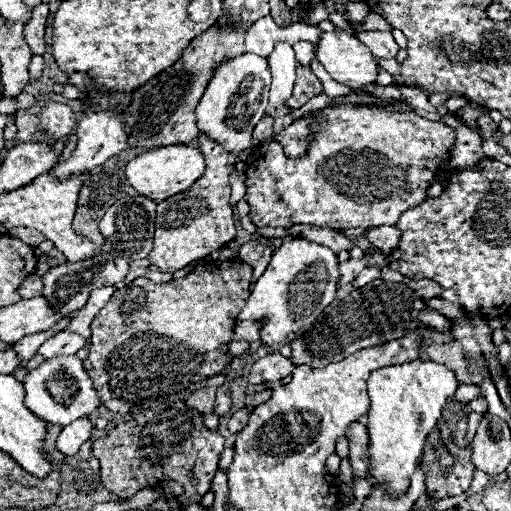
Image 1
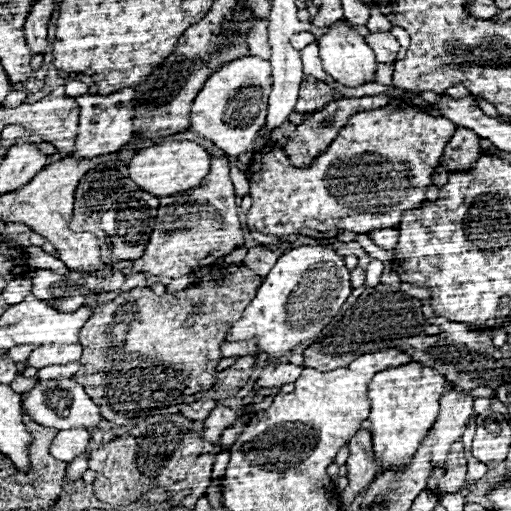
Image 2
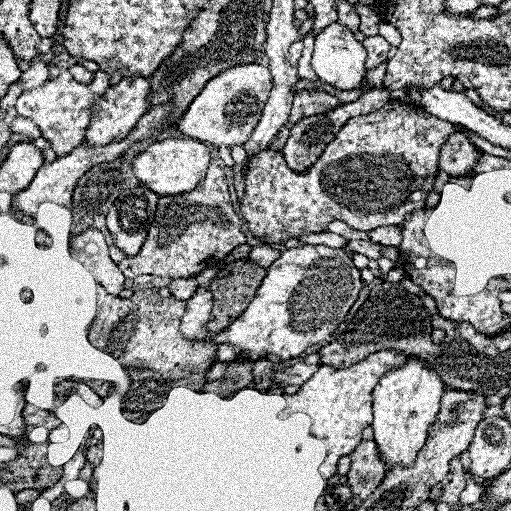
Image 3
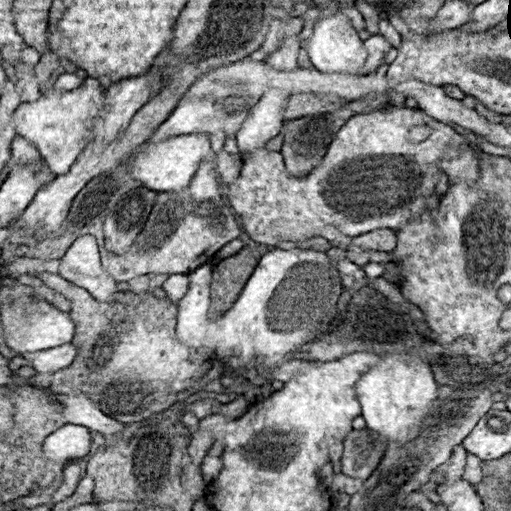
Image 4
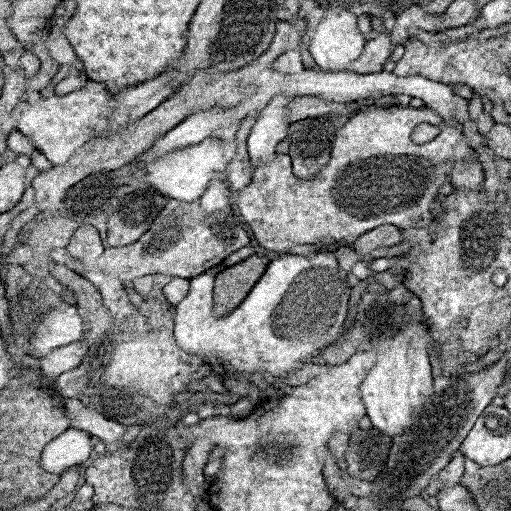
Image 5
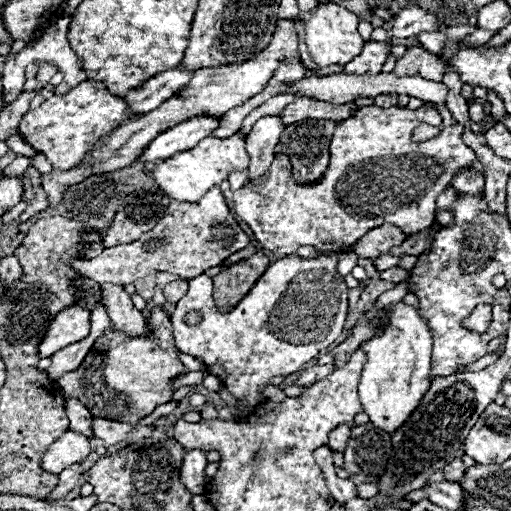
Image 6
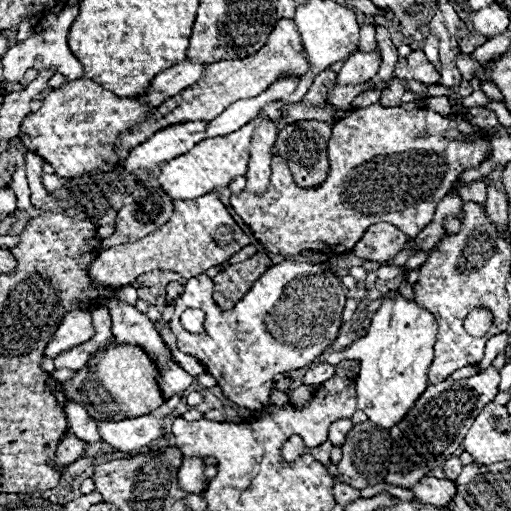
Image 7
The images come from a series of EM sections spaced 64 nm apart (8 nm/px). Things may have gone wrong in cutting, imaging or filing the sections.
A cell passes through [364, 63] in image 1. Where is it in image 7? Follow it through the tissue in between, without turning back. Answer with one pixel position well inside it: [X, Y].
[330, 32]

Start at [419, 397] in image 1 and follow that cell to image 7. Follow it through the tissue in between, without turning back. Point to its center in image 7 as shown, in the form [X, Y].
[394, 358]

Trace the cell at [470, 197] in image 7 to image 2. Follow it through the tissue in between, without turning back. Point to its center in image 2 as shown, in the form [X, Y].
[464, 150]

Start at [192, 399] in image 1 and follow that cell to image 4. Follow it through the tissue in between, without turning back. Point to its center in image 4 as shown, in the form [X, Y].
[202, 409]

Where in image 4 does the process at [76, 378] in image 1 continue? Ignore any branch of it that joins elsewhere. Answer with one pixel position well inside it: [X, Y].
[77, 410]

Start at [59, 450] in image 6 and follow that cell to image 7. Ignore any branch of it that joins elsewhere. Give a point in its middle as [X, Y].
[69, 450]

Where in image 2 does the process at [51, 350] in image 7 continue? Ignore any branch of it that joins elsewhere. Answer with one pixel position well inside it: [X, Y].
[34, 322]

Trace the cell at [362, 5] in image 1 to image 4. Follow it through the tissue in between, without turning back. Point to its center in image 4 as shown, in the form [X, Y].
[357, 19]

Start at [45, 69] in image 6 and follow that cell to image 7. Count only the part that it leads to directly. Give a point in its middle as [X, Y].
[18, 106]

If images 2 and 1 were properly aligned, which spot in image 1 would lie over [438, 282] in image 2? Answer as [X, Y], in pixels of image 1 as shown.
[439, 276]

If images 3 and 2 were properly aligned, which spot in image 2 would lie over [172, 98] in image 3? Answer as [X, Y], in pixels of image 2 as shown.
[170, 103]

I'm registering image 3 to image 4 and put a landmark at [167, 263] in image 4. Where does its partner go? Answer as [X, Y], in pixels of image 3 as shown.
[171, 266]

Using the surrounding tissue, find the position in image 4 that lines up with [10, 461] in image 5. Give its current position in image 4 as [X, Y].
[11, 453]

